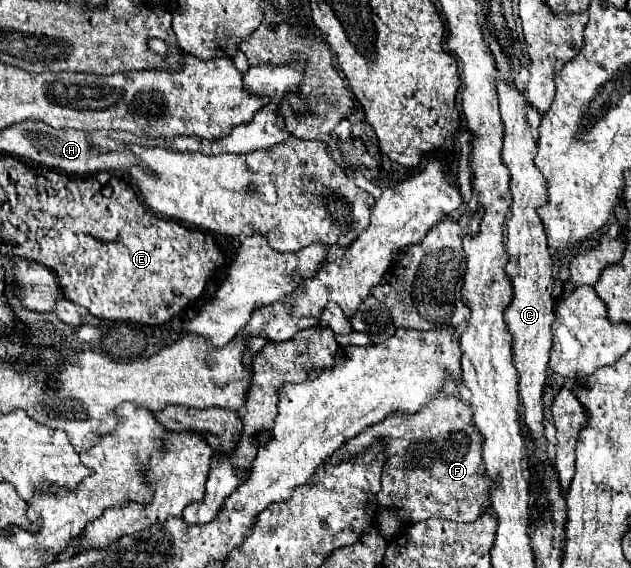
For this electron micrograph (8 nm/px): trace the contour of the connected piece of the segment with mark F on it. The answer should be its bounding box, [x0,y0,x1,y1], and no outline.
[327,398,493,526]

